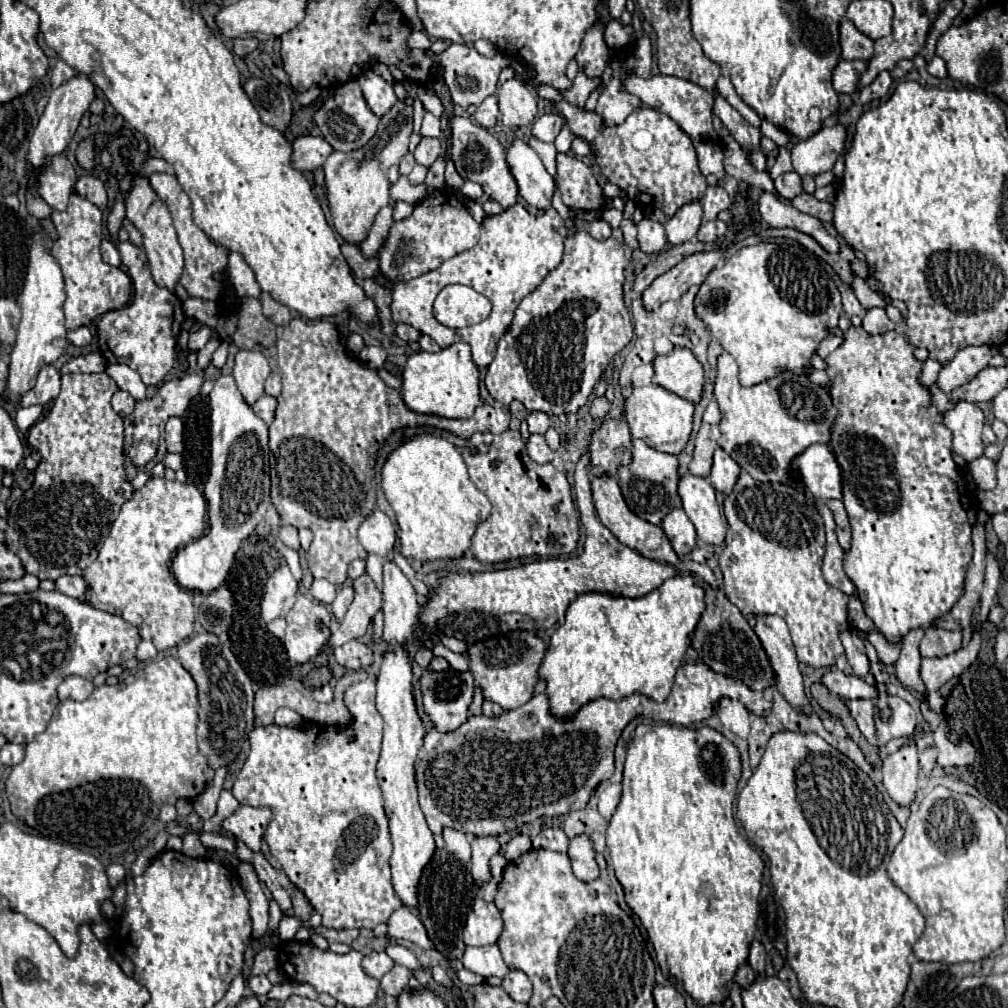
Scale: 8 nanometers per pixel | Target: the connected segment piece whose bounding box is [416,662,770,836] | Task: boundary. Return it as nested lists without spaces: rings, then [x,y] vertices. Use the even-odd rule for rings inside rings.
[[[698,662],[698,664],[682,664],[678,668],[674,676],[674,686],[662,704],[640,694],[632,694],[618,702],[608,698],[598,698],[584,704],[572,720],[558,722],[548,712],[546,694],[538,694],[530,698],[524,706],[504,712],[500,718],[470,716],[466,724],[462,724],[454,732],[440,734],[438,730],[430,730],[424,738],[424,746],[418,752],[418,762],[416,762],[420,806],[426,816],[426,822],[434,834],[442,834],[442,828],[450,826],[476,836],[498,836],[502,832],[522,826],[524,822],[532,822],[540,816],[562,816],[570,810],[584,808],[590,798],[590,792],[600,782],[612,776],[616,742],[632,718],[646,716],[656,722],[672,722],[688,727],[688,724],[710,718],[714,714],[714,704],[722,696],[740,700],[754,714],[766,714],[770,710],[770,702],[764,698],[762,692],[752,692],[740,680],[714,674],[706,664]]]

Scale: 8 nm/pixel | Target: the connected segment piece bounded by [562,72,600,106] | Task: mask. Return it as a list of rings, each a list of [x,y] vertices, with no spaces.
[[[578,72],[578,76],[574,78],[572,88],[566,90],[566,92],[562,92],[562,94],[564,94],[566,102],[570,102],[570,104],[574,104],[574,106],[582,106],[582,104],[588,100],[590,92],[592,92],[594,88],[598,88],[598,84],[600,84],[598,78],[592,80],[592,78],[588,78],[584,72]]]

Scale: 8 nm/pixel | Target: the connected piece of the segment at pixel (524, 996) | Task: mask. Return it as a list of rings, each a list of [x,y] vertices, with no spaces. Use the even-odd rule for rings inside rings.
[[[510,970],[502,980],[502,988],[516,1002],[526,1004],[530,1000],[530,996],[532,996],[532,982],[528,980],[528,976],[522,970]]]

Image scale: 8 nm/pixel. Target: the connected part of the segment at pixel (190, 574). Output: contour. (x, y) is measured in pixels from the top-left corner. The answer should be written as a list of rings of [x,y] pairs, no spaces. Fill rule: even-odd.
[[[220,376],[210,392],[210,476],[204,486],[208,530],[172,558],[172,572],[186,590],[212,592],[224,584],[234,556],[248,534],[264,520],[270,504],[268,426],[252,412],[236,388],[234,376]]]

